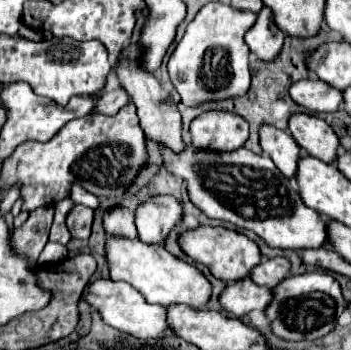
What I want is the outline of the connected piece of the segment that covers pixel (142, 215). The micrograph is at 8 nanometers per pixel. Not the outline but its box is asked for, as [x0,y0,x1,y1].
[135,195,181,245]

